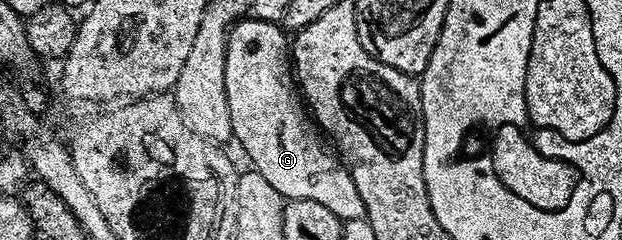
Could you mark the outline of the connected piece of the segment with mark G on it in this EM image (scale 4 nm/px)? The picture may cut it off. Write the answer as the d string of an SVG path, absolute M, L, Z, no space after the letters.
M244 18L232 24L227 33L225 94L229 102L234 139L239 139L240 146L255 163L252 164L254 171L260 172L287 200L316 200L321 202L321 206L329 206L329 210L333 210L333 214L337 214L337 218L344 222L364 219L367 211L361 202L361 194L357 194L357 186L353 186L353 178L347 173L340 157L330 147L327 149L323 145L324 137L317 131L297 91L297 81L289 59L289 36L286 34L280 25L254 18Z

